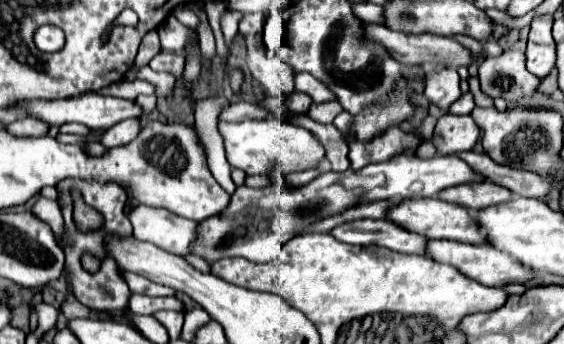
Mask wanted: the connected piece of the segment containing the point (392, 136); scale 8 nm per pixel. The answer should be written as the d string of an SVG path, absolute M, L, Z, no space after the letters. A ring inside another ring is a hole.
M386 127L380 137L372 137L370 141L356 139L356 133L352 131L352 137L348 137L350 147L350 169L362 169L364 165L376 163L376 161L388 161L396 151L408 147L416 149L420 143L420 137L412 133L404 133L400 127Z

